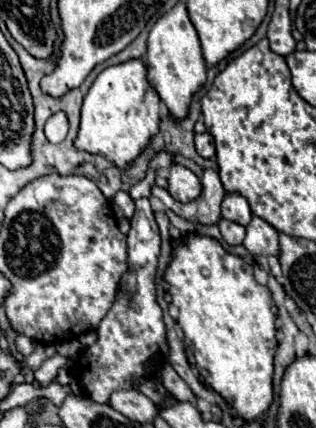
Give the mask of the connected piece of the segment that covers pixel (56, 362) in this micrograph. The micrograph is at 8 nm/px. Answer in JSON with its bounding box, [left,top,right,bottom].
[34,353,67,385]

